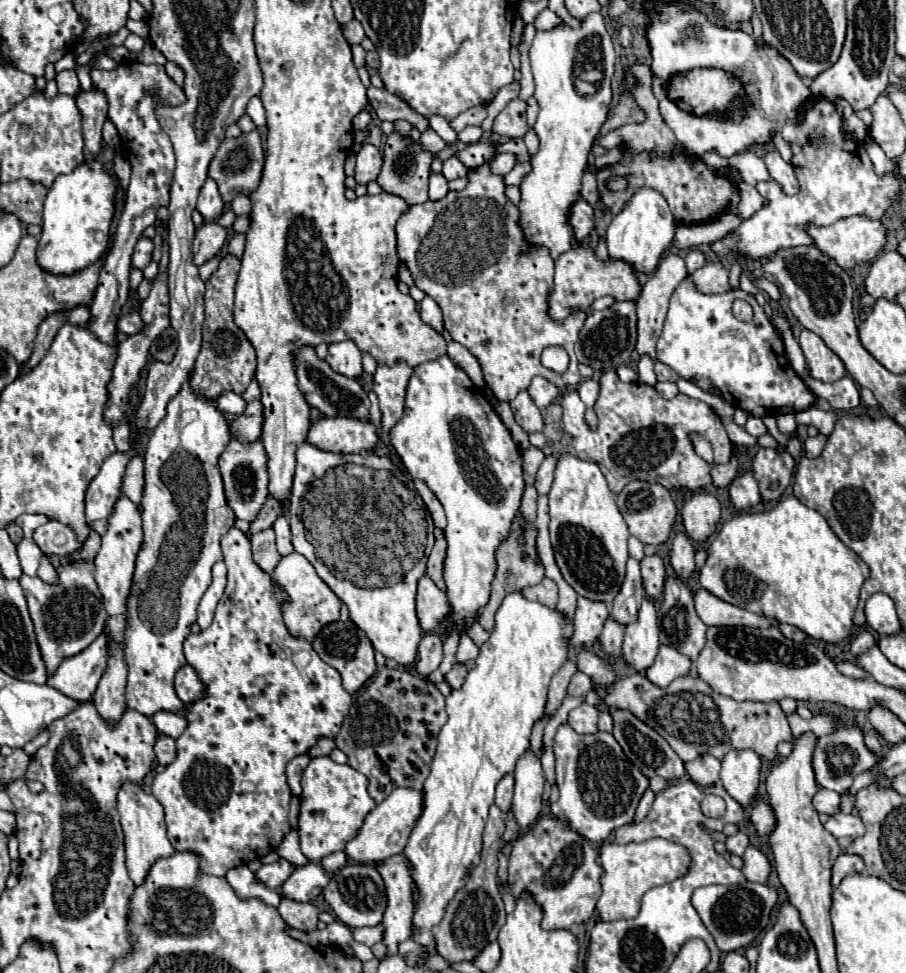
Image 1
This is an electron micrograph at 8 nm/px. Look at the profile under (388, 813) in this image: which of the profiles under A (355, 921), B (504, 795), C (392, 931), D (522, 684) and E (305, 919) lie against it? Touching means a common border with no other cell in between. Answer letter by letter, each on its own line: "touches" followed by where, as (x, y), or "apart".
A: touches (362, 863)
B: apart
C: touches (388, 857)
D: touches (414, 822)
E: apart

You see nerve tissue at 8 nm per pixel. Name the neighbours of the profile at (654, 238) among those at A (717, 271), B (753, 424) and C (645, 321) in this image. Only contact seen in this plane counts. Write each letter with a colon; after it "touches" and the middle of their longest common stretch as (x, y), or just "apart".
A: apart
B: apart
C: touches (657, 265)

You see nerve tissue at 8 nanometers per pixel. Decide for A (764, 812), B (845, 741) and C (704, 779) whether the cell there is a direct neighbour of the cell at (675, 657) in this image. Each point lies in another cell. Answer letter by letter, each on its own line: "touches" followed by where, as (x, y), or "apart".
A: apart
B: apart
C: apart

